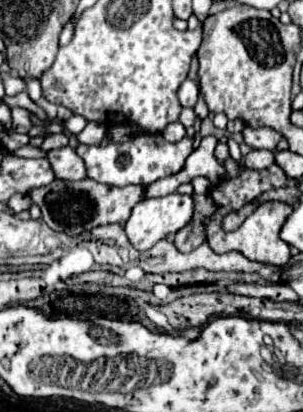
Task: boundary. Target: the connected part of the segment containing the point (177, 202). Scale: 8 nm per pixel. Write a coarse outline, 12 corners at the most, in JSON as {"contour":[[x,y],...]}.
{"contour":[[191,196],[141,200],[125,224],[149,250],[191,220]]}

